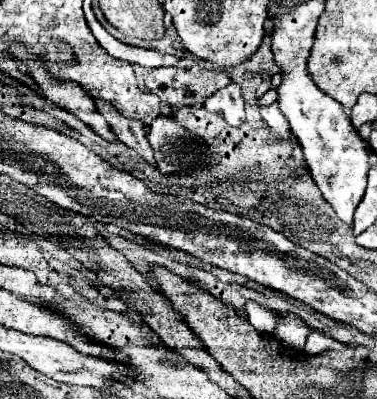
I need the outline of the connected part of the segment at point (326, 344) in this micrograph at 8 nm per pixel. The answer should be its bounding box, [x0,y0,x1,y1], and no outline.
[304,330,348,356]

